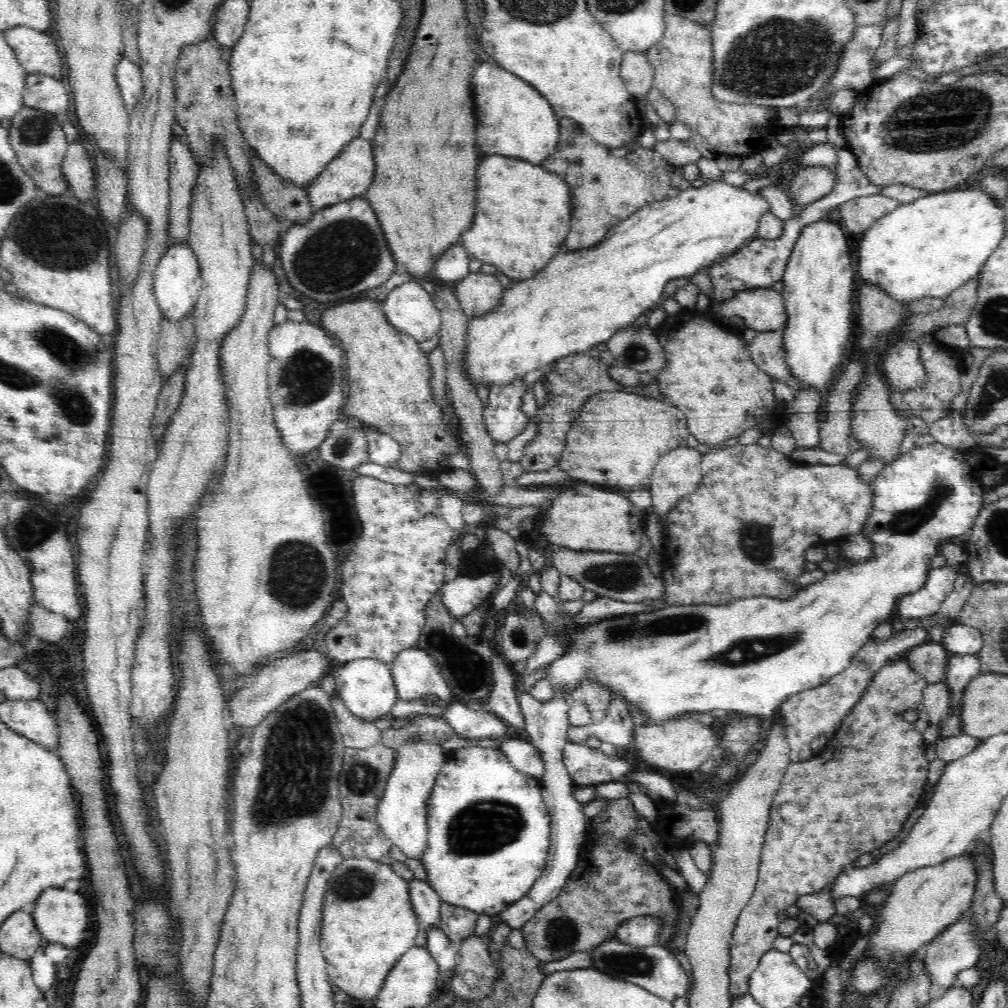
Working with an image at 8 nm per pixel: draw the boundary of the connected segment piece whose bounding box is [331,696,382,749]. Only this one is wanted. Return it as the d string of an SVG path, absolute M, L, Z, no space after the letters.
M333 696L331 705L346 747L363 749L381 742L381 731L374 721L358 718L338 696Z

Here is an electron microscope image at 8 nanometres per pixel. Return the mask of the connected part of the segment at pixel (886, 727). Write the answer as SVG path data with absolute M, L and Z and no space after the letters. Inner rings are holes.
M901 657L884 665L868 684L866 692L844 718L840 728L828 740L825 749L818 755L810 755L805 761L792 764L785 770L778 792L774 795L769 825L764 837L760 859L759 878L752 899L736 922L730 945L730 964L728 968L731 1000L748 992L752 972L760 964L763 953L773 948L778 932L776 914L787 910L806 895L816 894L832 884L845 870L853 867L856 860L880 848L889 840L896 838L904 822L918 806L924 786L928 782L928 763L926 759L924 730L929 726L928 712L923 703L926 686L922 676L913 670L910 662ZM916 710L918 719L908 722L904 714ZM786 802L796 802L808 812L808 824L790 826L780 818L778 808Z

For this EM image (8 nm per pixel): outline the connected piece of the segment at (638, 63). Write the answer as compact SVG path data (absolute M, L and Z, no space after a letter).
M646 52L624 53L620 76L626 88L636 99L645 99L654 84L654 69L647 59Z

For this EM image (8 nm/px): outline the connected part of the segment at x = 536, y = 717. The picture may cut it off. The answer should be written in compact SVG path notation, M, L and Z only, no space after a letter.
M553 690L552 698L550 698L548 702L540 702L539 700L530 697L528 693L522 691L520 691L517 696L519 707L525 718L525 737L539 749L542 761L544 761L544 776L539 780L542 785L543 801L545 802L546 807L548 807L548 811L550 811L551 836L548 858L546 860L547 864L542 877L532 886L527 896L520 898L520 901L517 901L506 910L497 914L498 918L496 918L496 920L498 920L498 922L506 922L510 929L522 930L523 924L528 922L528 920L532 920L532 917L536 914L537 910L540 910L540 907L550 903L561 894L564 886L569 882L568 878L570 877L570 874L576 869L580 852L582 851L584 844L586 844L588 817L584 815L583 804L574 799L573 790L575 788L575 783L563 763L563 748L569 743L567 733L569 726L566 713L571 707L571 703L574 702L572 699L574 694L574 690L572 690L572 692L567 692L567 690Z

